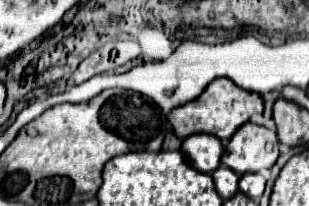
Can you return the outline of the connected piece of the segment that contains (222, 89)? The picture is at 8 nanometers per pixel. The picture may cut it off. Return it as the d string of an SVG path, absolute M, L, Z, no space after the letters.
M216 78L196 100L172 110L170 124L174 128L174 134L180 140L188 138L190 134L206 132L206 134L216 134L222 142L228 142L242 124L250 122L250 118L254 114L262 114L262 112L264 112L264 100L260 94L246 92L246 90L238 88L234 82L230 82L228 78Z

